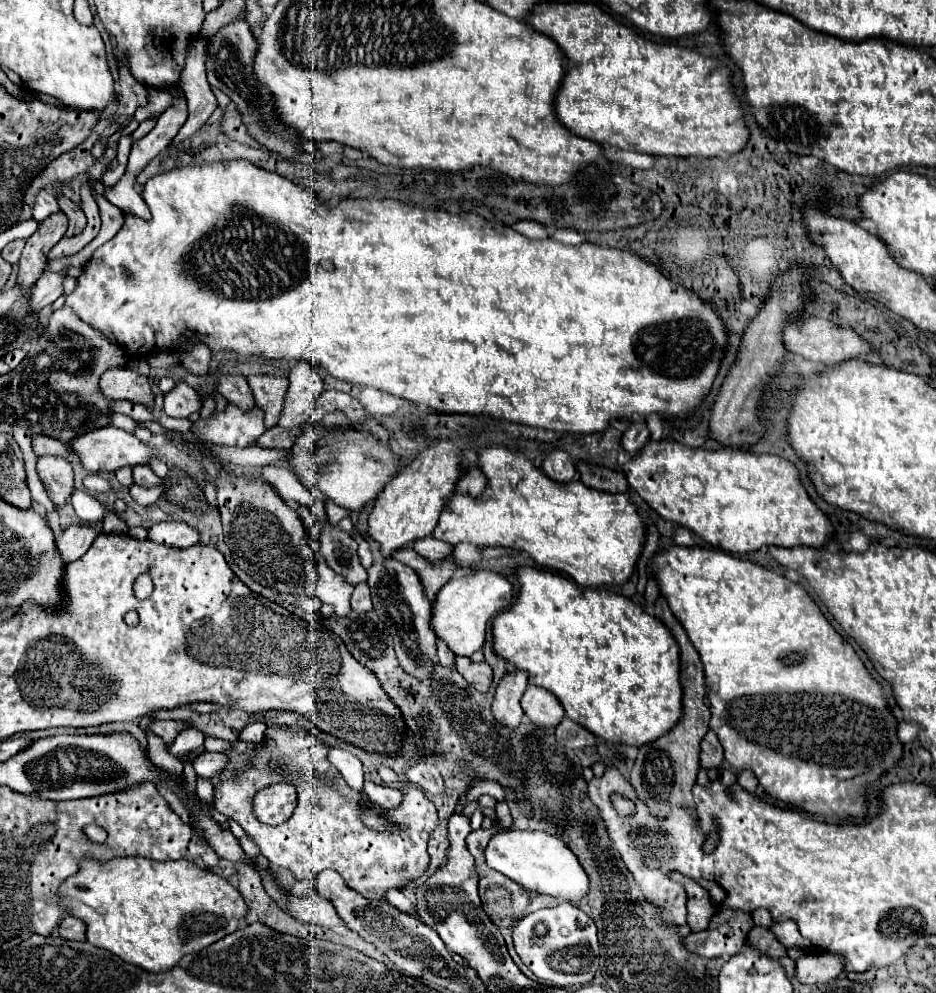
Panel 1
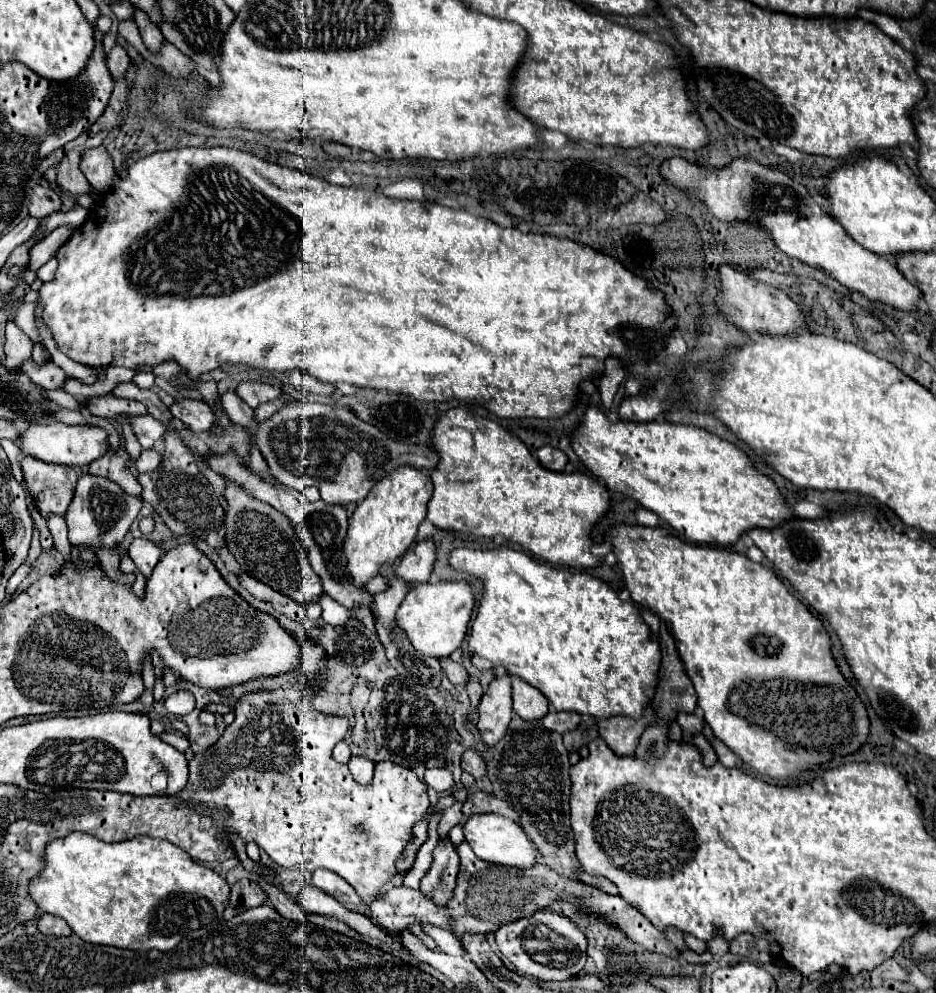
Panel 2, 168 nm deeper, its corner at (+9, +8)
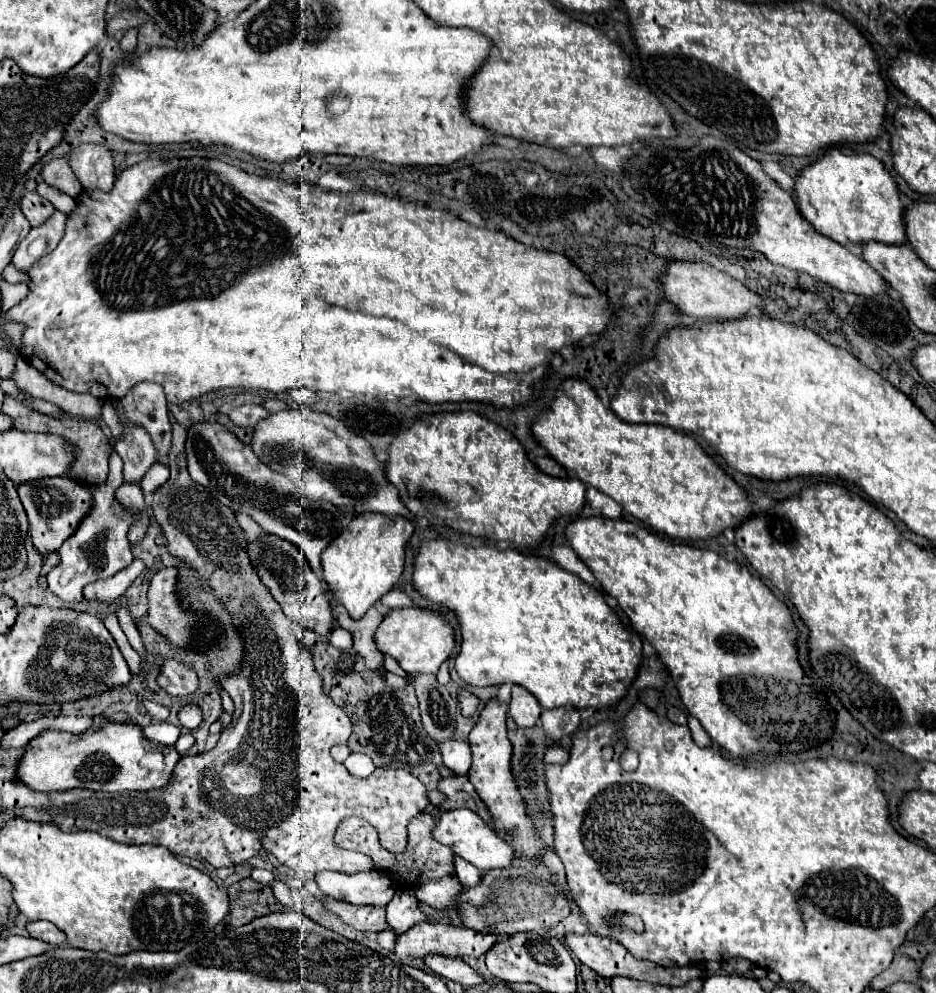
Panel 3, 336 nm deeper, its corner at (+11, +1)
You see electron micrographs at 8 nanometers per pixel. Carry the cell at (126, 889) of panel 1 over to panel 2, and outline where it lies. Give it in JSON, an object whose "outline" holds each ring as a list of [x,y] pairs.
{"outline":[[[74,832],[46,844],[44,868],[30,882],[28,894],[42,912],[64,918],[84,942],[146,952],[152,948],[172,950],[184,938],[200,938],[216,930],[228,906],[230,886],[220,874],[194,862],[182,848],[168,840],[138,836],[118,844],[106,844],[92,834]]]}

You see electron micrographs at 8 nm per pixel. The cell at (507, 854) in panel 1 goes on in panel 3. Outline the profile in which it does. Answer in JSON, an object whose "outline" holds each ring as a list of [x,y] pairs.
{"outline":[[[454,809],[454,811],[446,811],[434,829],[434,835],[440,843],[448,845],[454,853],[458,853],[460,857],[464,857],[466,861],[470,861],[472,865],[476,865],[482,871],[488,869],[496,869],[496,867],[510,867],[514,861],[514,851],[512,847],[496,833],[496,829],[492,825],[488,825],[486,821],[482,821],[474,811],[470,809]]]}

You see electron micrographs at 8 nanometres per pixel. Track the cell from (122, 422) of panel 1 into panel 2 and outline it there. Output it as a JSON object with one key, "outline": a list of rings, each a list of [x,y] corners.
{"outline":[[[116,416],[114,420],[116,420],[116,422],[122,426],[122,434],[124,434],[124,442],[126,442],[126,452],[130,454],[130,462],[134,464],[134,462],[136,462],[136,458],[140,456],[142,448],[140,448],[140,444],[138,444],[138,440],[132,436],[132,432],[130,432],[128,424],[124,424],[126,420],[124,420],[124,418],[120,418],[120,416]]]}

